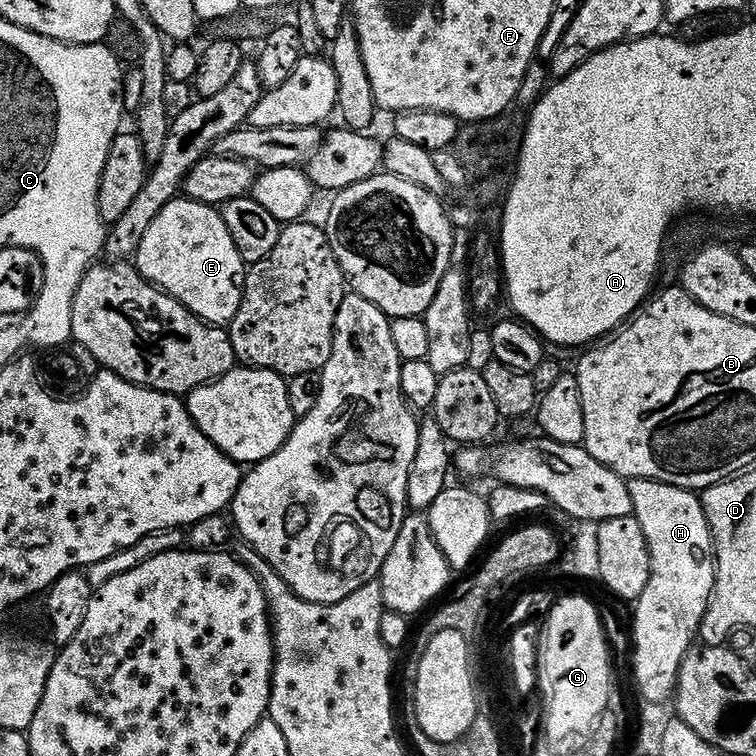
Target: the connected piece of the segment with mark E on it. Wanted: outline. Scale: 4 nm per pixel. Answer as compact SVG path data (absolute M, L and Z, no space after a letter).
M175 198L151 222L134 255L134 267L161 292L181 301L209 326L228 326L244 301L246 261L223 215L213 205Z

